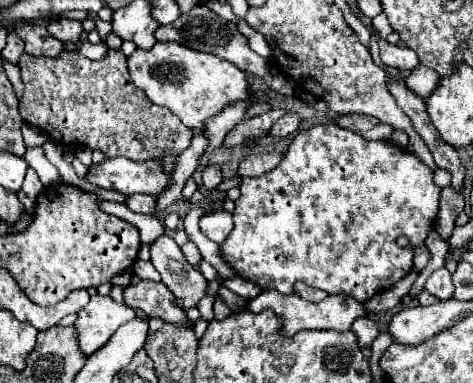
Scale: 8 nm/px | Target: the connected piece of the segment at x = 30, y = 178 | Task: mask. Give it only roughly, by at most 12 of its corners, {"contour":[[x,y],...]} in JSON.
{"contour":[[27,170],[23,188],[31,200],[39,196],[43,184],[35,172]]}

